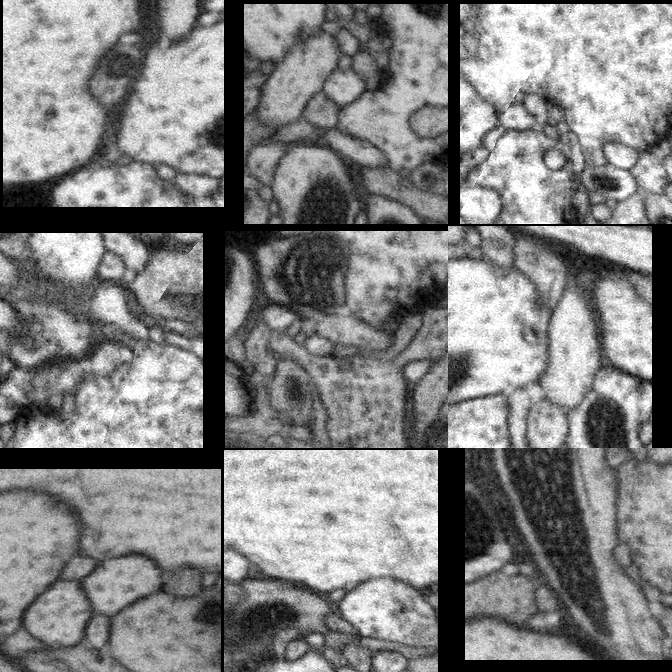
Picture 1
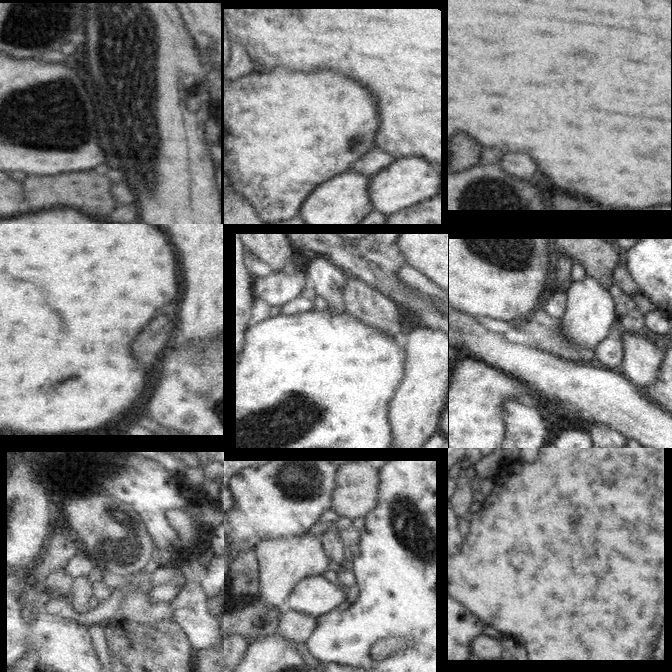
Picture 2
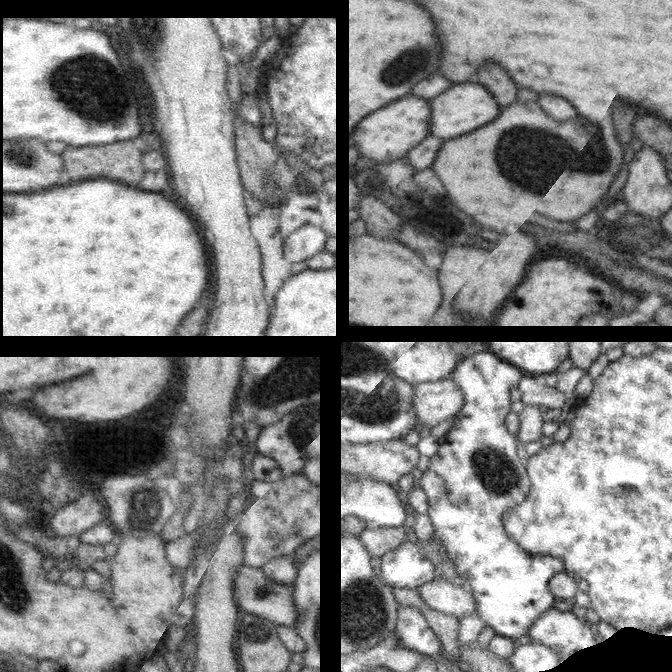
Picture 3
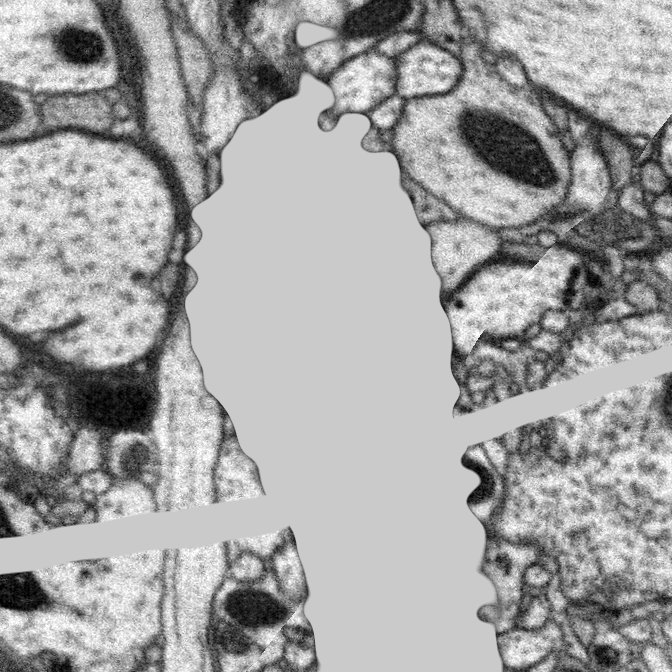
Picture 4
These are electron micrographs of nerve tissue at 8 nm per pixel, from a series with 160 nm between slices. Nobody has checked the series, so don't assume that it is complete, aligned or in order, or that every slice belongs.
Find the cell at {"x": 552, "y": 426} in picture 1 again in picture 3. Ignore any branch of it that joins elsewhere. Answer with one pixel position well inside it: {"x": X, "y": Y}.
{"x": 437, "y": 401}

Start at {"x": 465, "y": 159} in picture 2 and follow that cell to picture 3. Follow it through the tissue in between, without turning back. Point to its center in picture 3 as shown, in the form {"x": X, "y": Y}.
{"x": 493, "y": 78}

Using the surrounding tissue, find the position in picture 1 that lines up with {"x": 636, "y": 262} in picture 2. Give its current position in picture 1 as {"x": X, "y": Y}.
{"x": 362, "y": 609}

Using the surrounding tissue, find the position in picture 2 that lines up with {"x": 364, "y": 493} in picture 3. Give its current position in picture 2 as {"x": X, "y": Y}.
{"x": 297, "y": 574}

